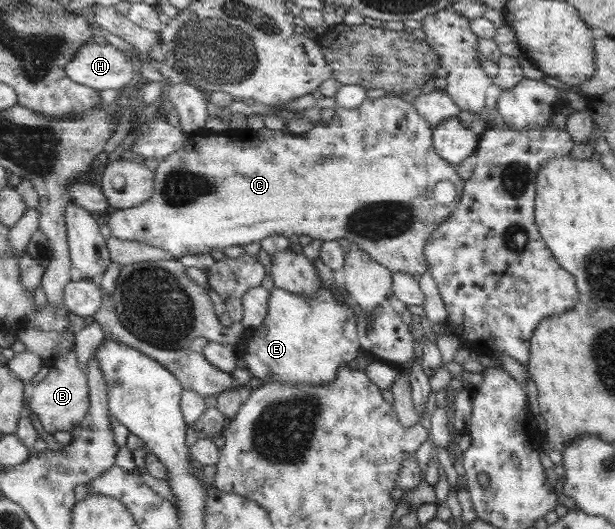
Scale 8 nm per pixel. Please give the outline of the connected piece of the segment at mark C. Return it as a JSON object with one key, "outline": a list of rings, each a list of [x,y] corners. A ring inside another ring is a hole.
{"outline":[[[387,94],[379,99],[367,99],[358,108],[347,108],[337,106],[335,114],[327,123],[316,123],[310,132],[304,134],[294,134],[287,127],[282,130],[269,131],[267,128],[257,130],[257,139],[247,139],[247,135],[241,135],[241,145],[239,145],[239,135],[197,135],[189,133],[189,139],[179,152],[172,153],[171,156],[158,160],[158,166],[155,170],[155,193],[146,203],[137,207],[127,209],[117,209],[110,214],[108,227],[112,236],[125,241],[137,241],[158,247],[161,250],[174,255],[175,259],[183,255],[199,255],[199,253],[211,253],[213,248],[218,250],[227,249],[231,245],[249,245],[249,243],[262,243],[267,237],[273,235],[283,235],[287,238],[291,235],[309,236],[312,239],[323,240],[323,242],[334,240],[348,240],[359,249],[365,250],[373,259],[380,262],[381,265],[388,267],[393,272],[405,272],[408,274],[424,274],[430,268],[428,258],[426,257],[426,245],[432,233],[436,231],[437,226],[448,220],[448,217],[456,211],[459,205],[466,180],[464,180],[457,171],[456,166],[451,165],[440,153],[437,153],[434,145],[433,127],[420,114],[415,105],[407,103],[402,97],[394,97]],[[439,181],[450,181],[454,184],[456,197],[450,203],[437,205],[433,191]]]}

